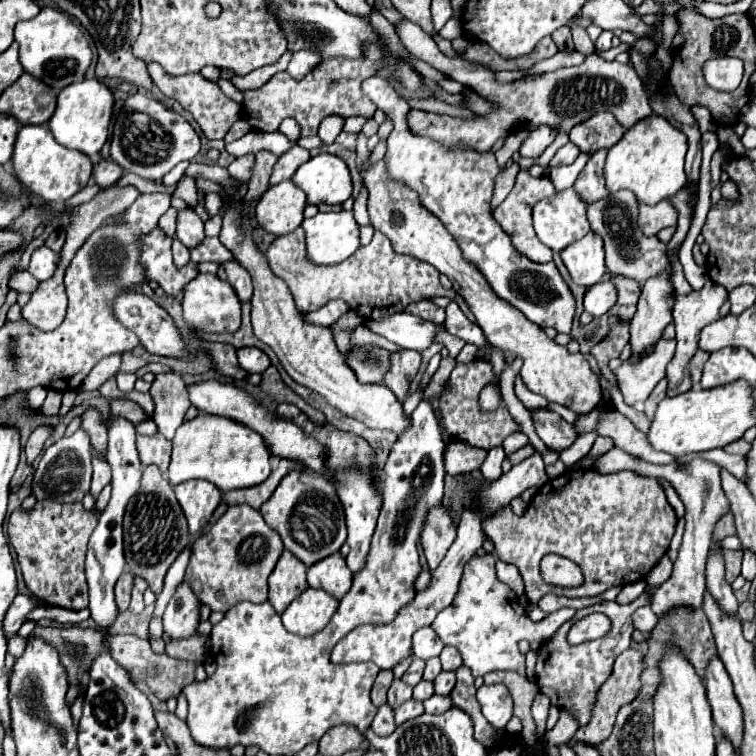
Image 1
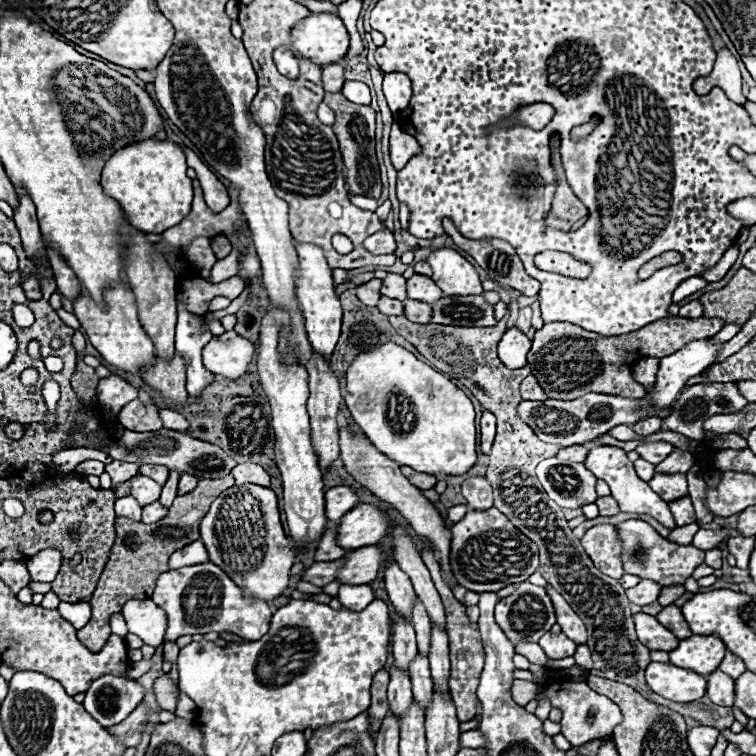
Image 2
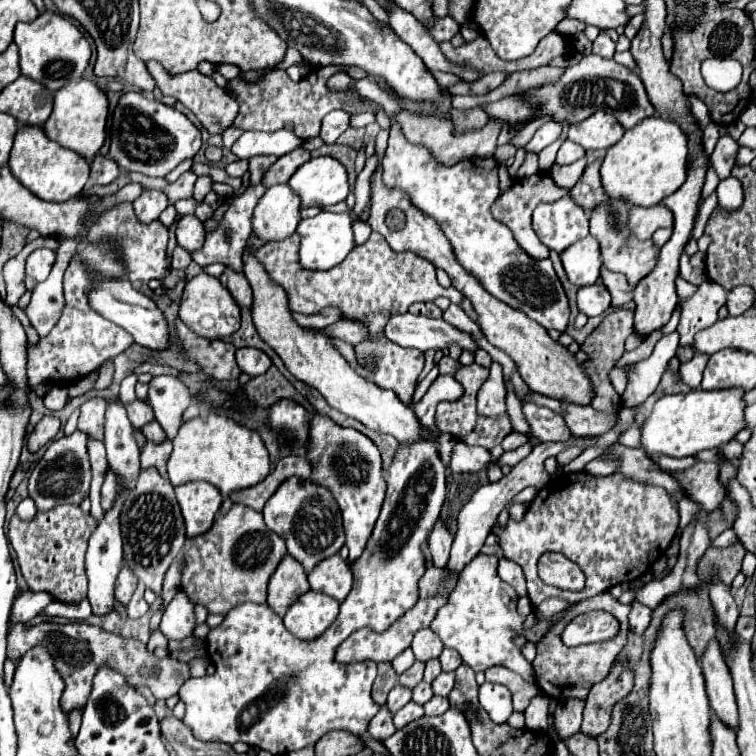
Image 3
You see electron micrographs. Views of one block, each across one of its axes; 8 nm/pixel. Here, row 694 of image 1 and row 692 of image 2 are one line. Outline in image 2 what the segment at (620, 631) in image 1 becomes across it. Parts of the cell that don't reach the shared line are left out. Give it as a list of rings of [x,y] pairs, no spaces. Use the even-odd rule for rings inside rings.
[[[552,682],[546,686],[546,694],[552,702],[554,708],[562,710],[562,734],[566,736],[566,740],[572,746],[580,746],[584,742],[602,738],[602,736],[610,736],[612,728],[616,728],[616,724],[620,724],[622,714],[620,708],[608,700],[606,696],[590,690],[584,682],[578,684],[566,684],[566,682]]]

